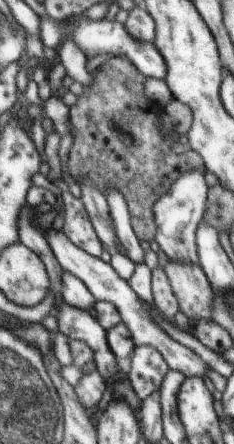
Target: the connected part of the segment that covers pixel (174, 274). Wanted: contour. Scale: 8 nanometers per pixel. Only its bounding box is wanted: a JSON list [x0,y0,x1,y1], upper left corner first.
[164,260,215,321]

